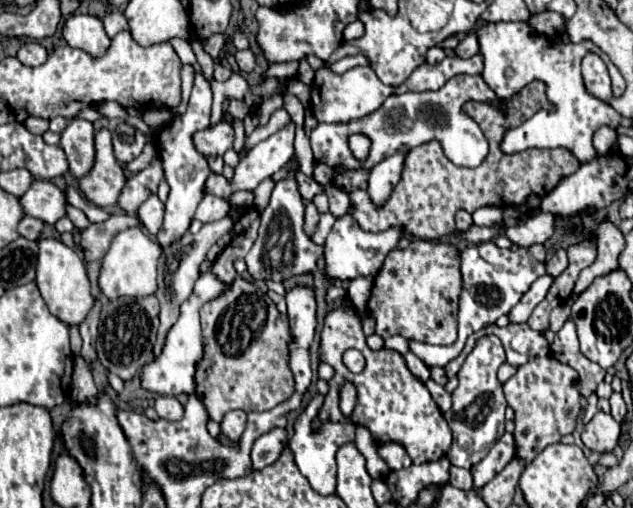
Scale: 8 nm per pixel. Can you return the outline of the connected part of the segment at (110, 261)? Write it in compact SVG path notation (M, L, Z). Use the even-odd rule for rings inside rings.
M128 227L126 231L120 231L106 251L98 275L100 293L114 301L118 297L148 297L156 293L156 265L158 257L162 253L162 247L156 243L154 237L146 235L140 227Z

